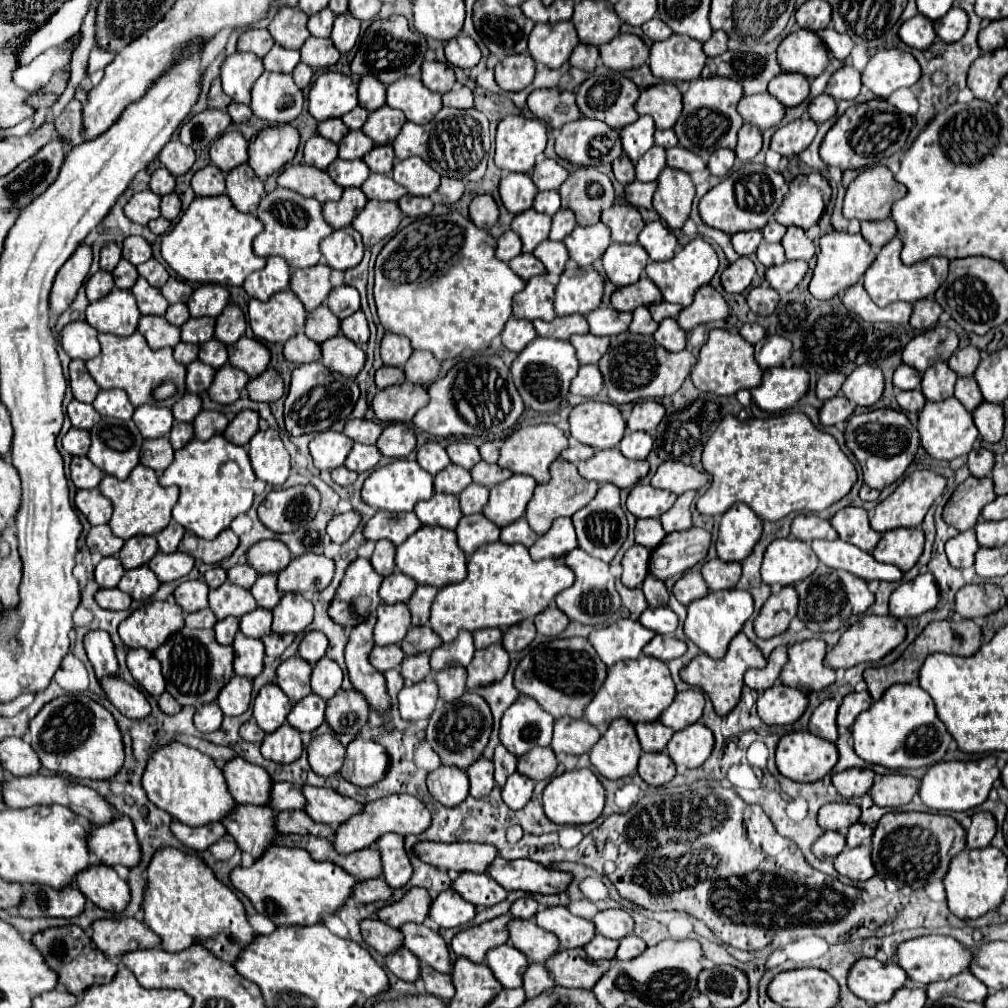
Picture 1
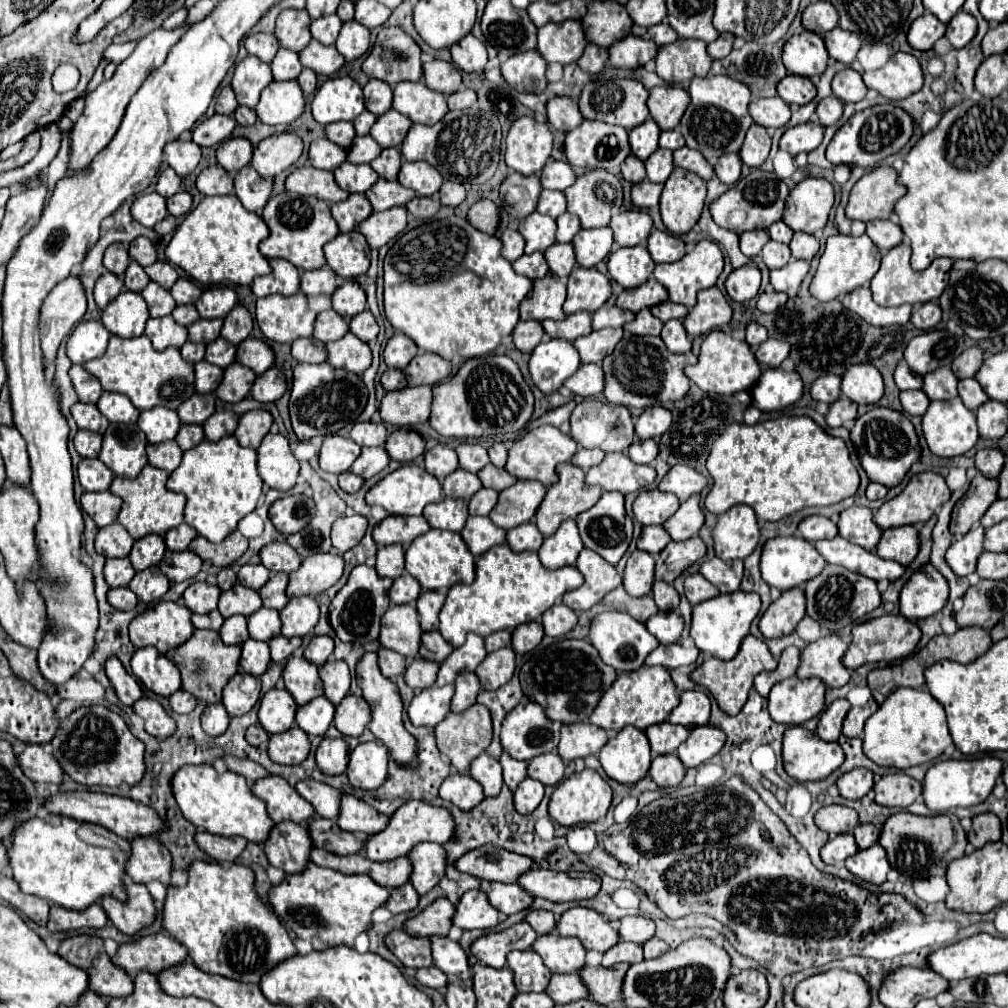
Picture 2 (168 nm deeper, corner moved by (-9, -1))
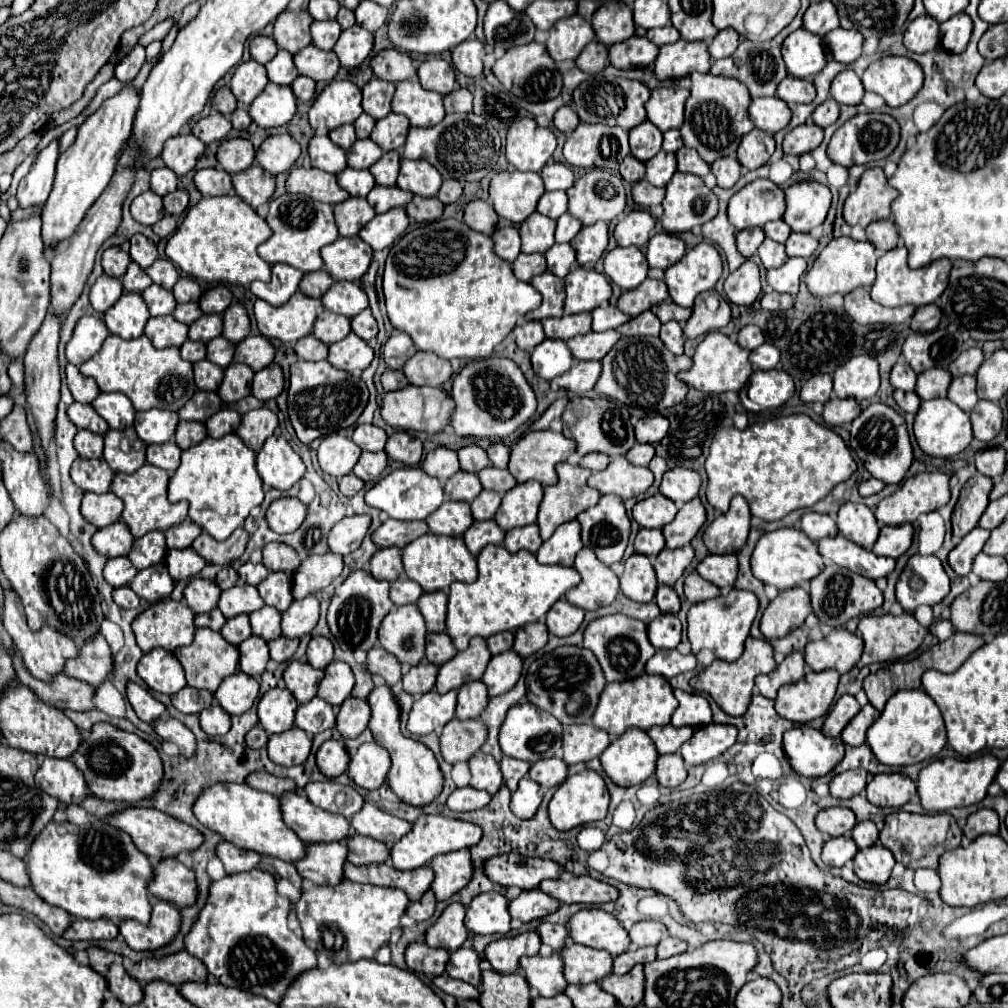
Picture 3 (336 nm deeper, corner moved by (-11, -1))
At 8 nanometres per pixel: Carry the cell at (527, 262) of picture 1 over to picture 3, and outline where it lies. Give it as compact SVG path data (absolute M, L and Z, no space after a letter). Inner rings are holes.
M520 253L518 259L512 263L512 269L520 281L530 281L532 277L546 271L546 257L542 253L530 253L530 255Z

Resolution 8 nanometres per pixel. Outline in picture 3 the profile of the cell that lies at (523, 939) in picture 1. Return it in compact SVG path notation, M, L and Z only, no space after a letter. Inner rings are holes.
M566 941L558 955L564 963L564 979L568 983L594 983L612 973L612 955L606 951Z

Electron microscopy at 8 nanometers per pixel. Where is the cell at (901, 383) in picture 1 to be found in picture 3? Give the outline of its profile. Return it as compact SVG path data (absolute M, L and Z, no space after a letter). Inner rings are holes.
M900 359L894 367L892 367L892 373L890 373L890 383L896 387L896 389L902 389L902 391L914 391L916 387L916 373L910 369L910 365Z

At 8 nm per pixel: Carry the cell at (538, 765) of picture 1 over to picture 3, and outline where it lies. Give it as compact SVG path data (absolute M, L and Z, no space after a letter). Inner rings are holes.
M552 757L552 759L544 759L544 761L536 761L532 767L530 767L530 779L534 779L536 783L540 783L542 787L550 789L550 787L556 787L560 785L566 777L568 777L568 765L558 759L558 757Z

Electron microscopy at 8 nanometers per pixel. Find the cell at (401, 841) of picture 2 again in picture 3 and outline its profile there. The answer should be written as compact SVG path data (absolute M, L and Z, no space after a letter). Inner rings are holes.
M420 815L414 821L410 833L404 835L396 845L392 845L390 861L396 869L416 869L440 853L472 847L474 843L480 841L480 835L482 835L482 829L474 823L466 823L462 819L452 819L444 815Z

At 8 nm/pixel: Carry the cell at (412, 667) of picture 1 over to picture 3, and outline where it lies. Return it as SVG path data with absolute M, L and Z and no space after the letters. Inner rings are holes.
M422 661L422 665L410 667L410 671L402 677L404 691L410 693L410 695L428 693L428 691L434 689L436 677L438 677L438 667L428 663L428 661Z

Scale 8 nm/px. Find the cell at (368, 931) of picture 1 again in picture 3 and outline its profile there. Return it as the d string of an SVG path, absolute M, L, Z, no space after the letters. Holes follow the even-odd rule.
M426 943L408 945L404 955L406 955L406 965L410 971L432 975L432 977L442 975L448 961L446 949L432 949Z

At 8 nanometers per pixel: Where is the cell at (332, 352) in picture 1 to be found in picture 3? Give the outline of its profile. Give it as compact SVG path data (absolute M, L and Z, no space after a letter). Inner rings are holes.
M350 333L348 337L344 337L342 341L330 345L330 353L328 353L328 361L342 371L364 371L370 363L372 363L374 351L372 347L360 339L356 333Z

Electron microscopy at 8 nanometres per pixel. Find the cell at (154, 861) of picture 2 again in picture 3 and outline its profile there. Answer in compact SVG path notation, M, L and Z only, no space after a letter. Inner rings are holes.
M174 857L156 863L154 869L156 877L152 877L152 885L148 885L150 895L164 901L174 901L178 907L186 907L196 901L198 893L192 869Z

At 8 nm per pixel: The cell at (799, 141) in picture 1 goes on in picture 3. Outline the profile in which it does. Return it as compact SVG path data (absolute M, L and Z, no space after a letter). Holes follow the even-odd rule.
M804 123L792 131L786 133L784 137L784 153L786 155L802 155L812 149L816 149L824 139L824 129L814 125L814 123Z

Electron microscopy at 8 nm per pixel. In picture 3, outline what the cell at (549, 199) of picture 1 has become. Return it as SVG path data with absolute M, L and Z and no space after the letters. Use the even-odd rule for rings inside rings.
M564 191L544 193L538 201L538 211L550 219L558 219L568 209L568 197Z

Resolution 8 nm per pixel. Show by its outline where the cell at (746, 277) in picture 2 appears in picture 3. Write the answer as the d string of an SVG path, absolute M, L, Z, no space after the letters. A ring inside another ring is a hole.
M746 261L724 281L724 291L730 303L752 305L760 295L760 271L758 265Z

